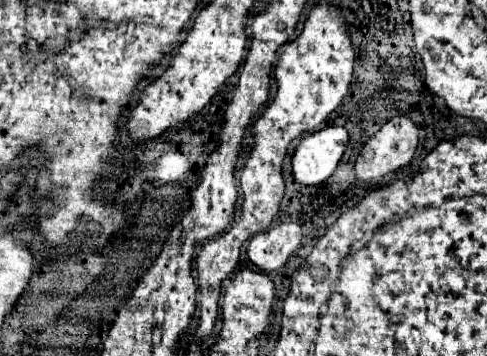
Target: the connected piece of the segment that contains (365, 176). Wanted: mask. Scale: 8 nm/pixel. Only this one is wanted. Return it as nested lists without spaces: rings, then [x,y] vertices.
[[[397,115],[391,121],[387,121],[363,147],[359,159],[355,161],[355,175],[361,181],[371,181],[371,179],[379,179],[385,177],[393,171],[397,171],[399,167],[405,167],[417,149],[417,127],[415,123],[405,117],[405,115]]]

